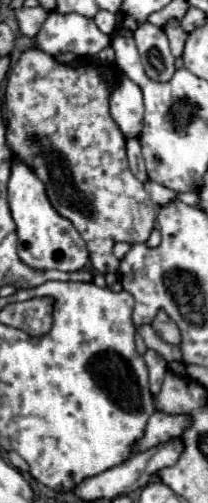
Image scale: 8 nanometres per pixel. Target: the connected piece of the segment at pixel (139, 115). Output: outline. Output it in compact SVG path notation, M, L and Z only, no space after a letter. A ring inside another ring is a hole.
M119 76L111 92L111 116L125 138L139 136L143 128L143 94L127 76Z

